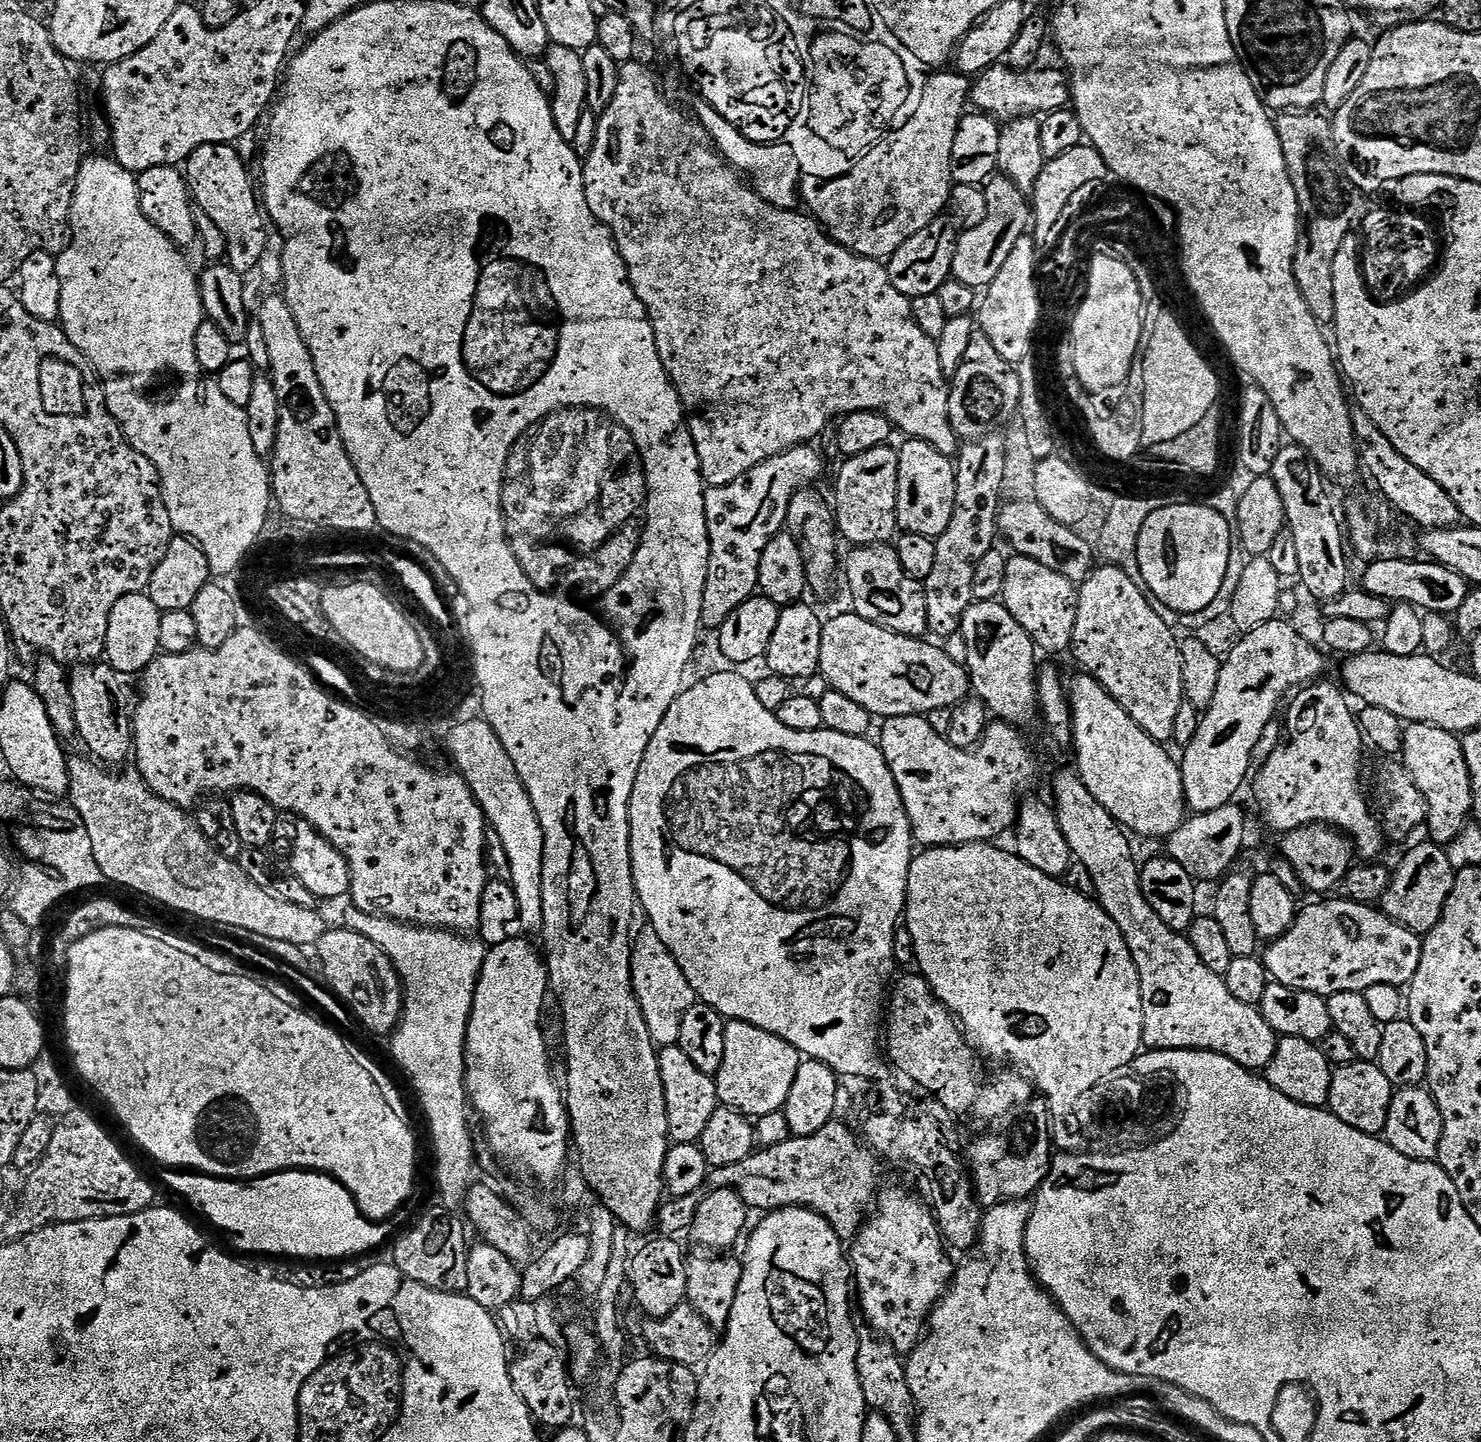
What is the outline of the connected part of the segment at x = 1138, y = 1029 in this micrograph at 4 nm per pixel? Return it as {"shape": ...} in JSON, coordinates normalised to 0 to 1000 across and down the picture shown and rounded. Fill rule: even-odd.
{"shape":[[[665,584],[646,585],[641,588],[625,587],[622,594],[621,592],[616,593],[613,607],[612,642],[614,645],[614,650],[617,650],[621,676],[627,680],[633,692],[646,705],[656,726],[668,736],[679,735],[681,737],[679,739],[691,742],[698,750],[699,754],[705,757],[707,768],[713,766],[713,768],[716,768],[716,766],[724,766],[724,763],[727,763],[729,757],[737,761],[743,754],[742,752],[745,749],[750,750],[770,732],[773,726],[772,700],[768,670],[762,658],[758,645],[755,645],[752,637],[749,637],[749,634],[737,621],[731,621],[728,617],[718,613],[721,612],[718,610],[704,606],[704,603],[698,603],[698,601],[687,594],[685,590],[681,589],[680,591],[678,588],[672,588],[673,587],[672,585]]]}

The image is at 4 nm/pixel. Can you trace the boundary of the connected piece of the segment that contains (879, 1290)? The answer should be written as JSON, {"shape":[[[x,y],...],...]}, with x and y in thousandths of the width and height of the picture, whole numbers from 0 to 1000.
{"shape":[[[602,822],[594,827],[590,840],[584,845],[583,851],[575,861],[574,879],[577,883],[577,895],[578,893],[581,895],[581,906],[587,917],[594,923],[592,924],[600,929],[606,938],[615,939],[618,937],[629,909],[640,896],[644,884],[644,876],[639,868],[641,866],[630,838],[618,826],[610,829],[610,827],[604,827]]]}

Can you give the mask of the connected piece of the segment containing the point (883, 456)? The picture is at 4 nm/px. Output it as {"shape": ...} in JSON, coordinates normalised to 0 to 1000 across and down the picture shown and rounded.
{"shape":[[[598,309],[585,312],[585,315],[572,317],[567,323],[564,347],[563,344],[564,365],[567,371],[573,374],[573,378],[600,377],[606,371],[605,346],[608,336],[607,322],[607,313],[604,310]]]}

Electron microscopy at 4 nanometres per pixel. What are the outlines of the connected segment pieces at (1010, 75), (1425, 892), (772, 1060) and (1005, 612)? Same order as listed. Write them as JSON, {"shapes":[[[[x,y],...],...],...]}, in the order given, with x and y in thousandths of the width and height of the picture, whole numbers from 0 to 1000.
{"shapes":[[[[674,44],[658,53],[655,69],[661,77],[669,79],[673,84],[680,85],[687,83],[688,80],[715,78],[722,74],[723,68],[722,53],[718,46],[702,46],[699,49],[687,49]]],[[[969,584],[959,585],[948,594],[948,597],[940,605],[940,612],[933,625],[933,632],[940,638],[957,648],[964,648],[971,642],[976,626],[983,613],[984,603],[979,601],[977,590]]],[[[492,707],[490,709],[490,731],[488,734],[488,739],[483,743],[482,747],[487,766],[494,768],[496,771],[502,771],[506,775],[512,775],[527,770],[533,761],[534,754],[536,753],[541,736],[540,728],[533,725],[533,723],[508,710],[504,710],[500,707]]],[[[660,416],[652,423],[650,439],[654,447],[654,471],[657,481],[670,497],[684,503],[701,499],[703,493],[701,479],[700,446],[687,434],[685,426],[675,416]]]]}

